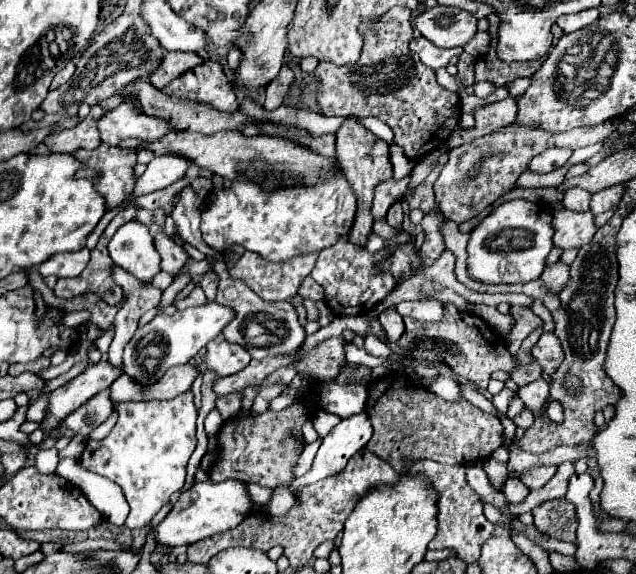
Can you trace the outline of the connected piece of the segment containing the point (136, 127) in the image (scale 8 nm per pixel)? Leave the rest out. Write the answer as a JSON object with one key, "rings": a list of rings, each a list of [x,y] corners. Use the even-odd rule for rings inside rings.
{"rings":[[[122,102],[118,108],[102,116],[102,122],[98,126],[102,130],[102,142],[112,146],[120,146],[120,142],[128,138],[154,142],[164,138],[168,132],[174,132],[168,120],[142,114],[128,102]]]}

